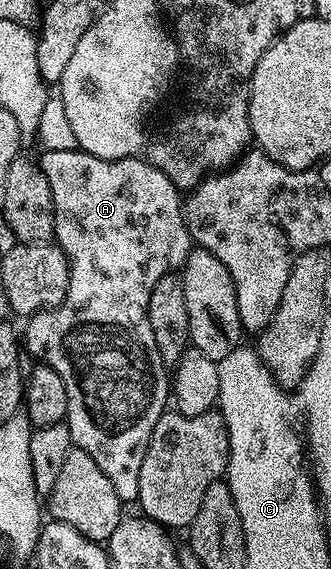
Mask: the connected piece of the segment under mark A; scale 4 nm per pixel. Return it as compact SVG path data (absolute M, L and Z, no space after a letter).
M77 147L68 150L43 151L40 163L44 178L48 178L48 186L52 186L52 202L54 203L54 240L59 248L66 253L66 259L70 262L70 285L66 296L57 308L44 312L36 312L25 321L26 336L24 332L24 348L32 355L38 356L41 363L50 365L60 379L64 381L64 390L68 390L68 410L66 411L65 424L70 428L70 443L75 448L84 450L104 475L116 494L123 502L137 501L140 490L140 462L144 462L144 450L148 446L148 438L156 426L156 422L162 417L168 408L168 370L160 362L160 354L156 350L156 338L152 338L152 326L148 326L148 298L152 294L152 286L160 282L160 278L171 271L170 268L181 266L186 262L186 255L192 251L190 232L186 229L184 215L184 200L180 195L180 189L156 166L150 164L146 158L131 158L129 160L105 160L96 158L92 154L79 150Z

